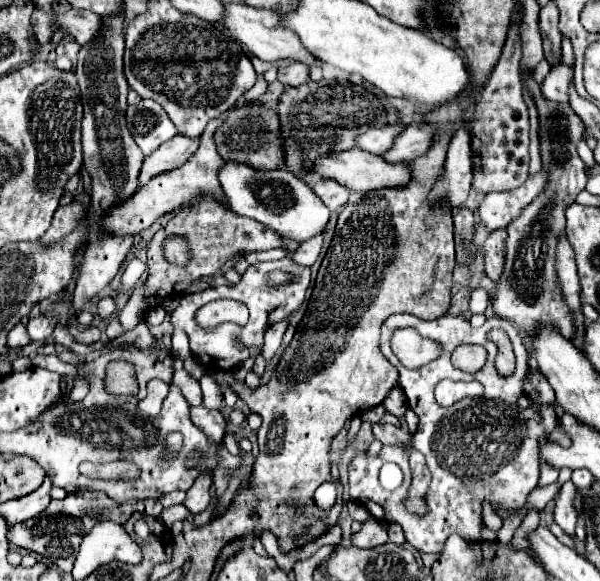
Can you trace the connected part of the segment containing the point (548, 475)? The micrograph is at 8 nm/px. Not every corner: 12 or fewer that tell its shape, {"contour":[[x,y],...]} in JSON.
{"contour":[[540,467],[538,487],[550,485],[558,479],[558,471],[552,467]]}

